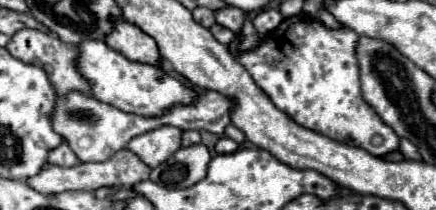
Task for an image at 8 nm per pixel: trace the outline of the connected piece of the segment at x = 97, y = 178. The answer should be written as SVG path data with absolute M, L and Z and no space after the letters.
M119 150L115 156L111 156L105 162L81 162L71 168L45 164L35 176L29 176L25 182L35 188L41 194L55 194L55 192L67 192L67 190L95 190L97 186L133 186L141 180L149 178L149 166L145 166L133 152Z

